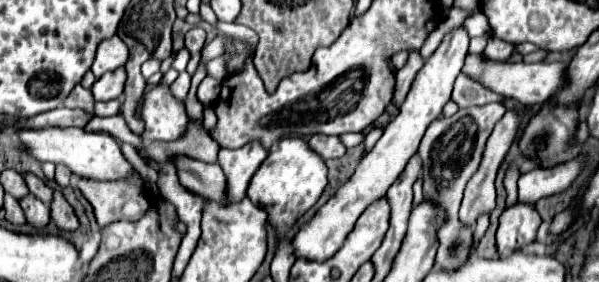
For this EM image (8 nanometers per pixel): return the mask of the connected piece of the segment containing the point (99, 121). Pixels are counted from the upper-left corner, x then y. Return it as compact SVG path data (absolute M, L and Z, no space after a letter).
M94 116L94 118L86 124L84 130L88 130L88 132L108 132L108 134L114 136L116 140L126 142L126 144L132 144L140 156L146 154L144 142L140 140L140 136L136 136L136 134L130 132L130 128L126 126L126 122L124 122L122 116L110 116L110 118Z

